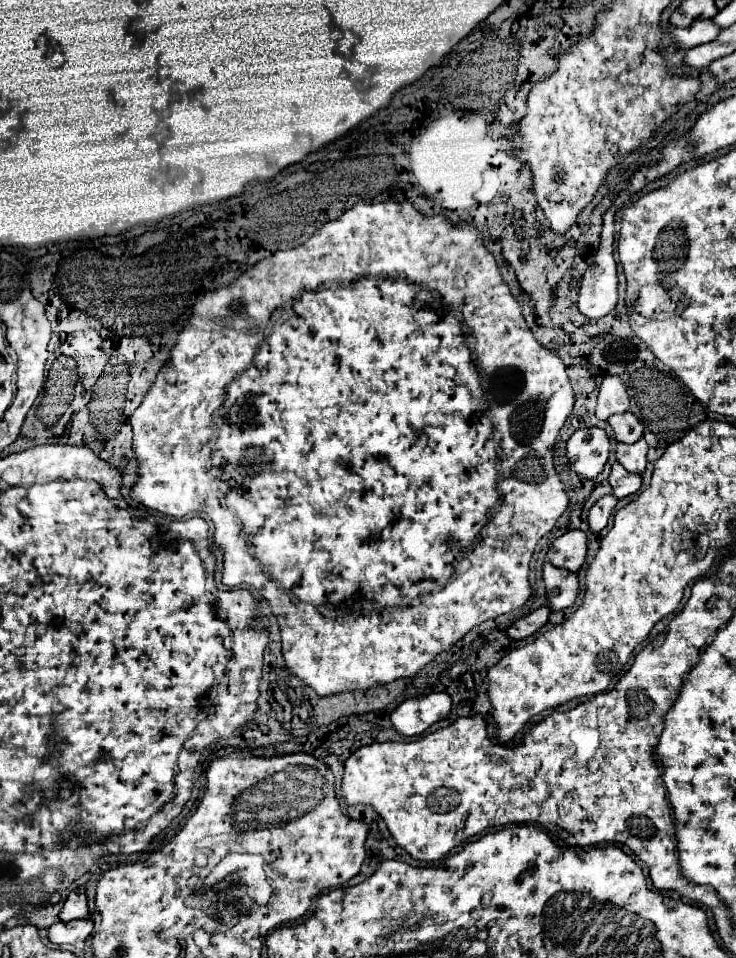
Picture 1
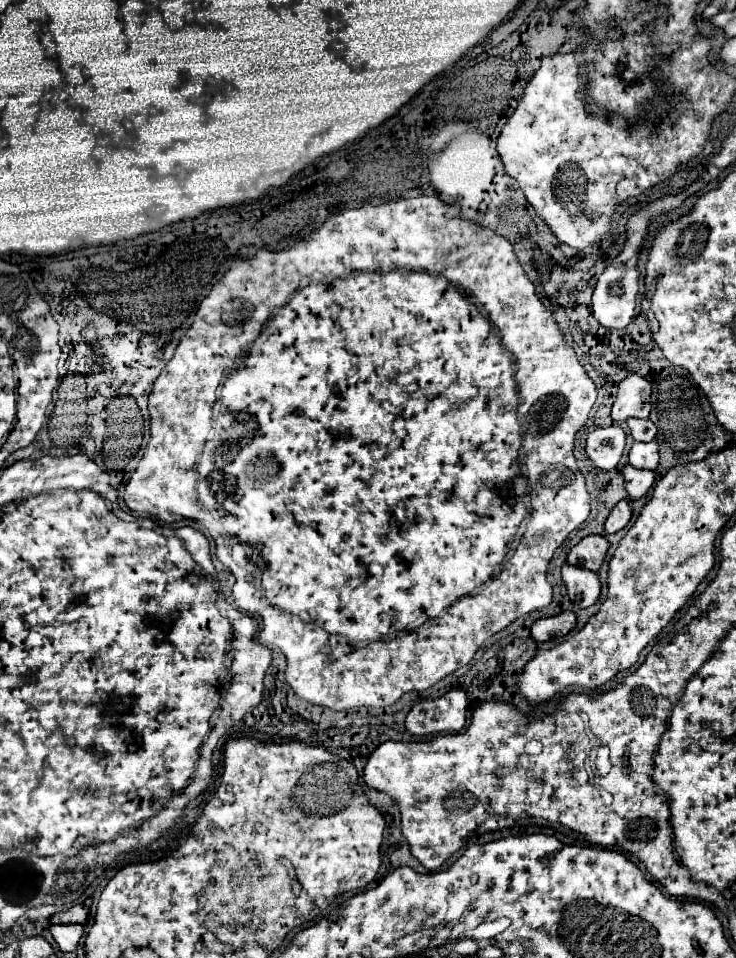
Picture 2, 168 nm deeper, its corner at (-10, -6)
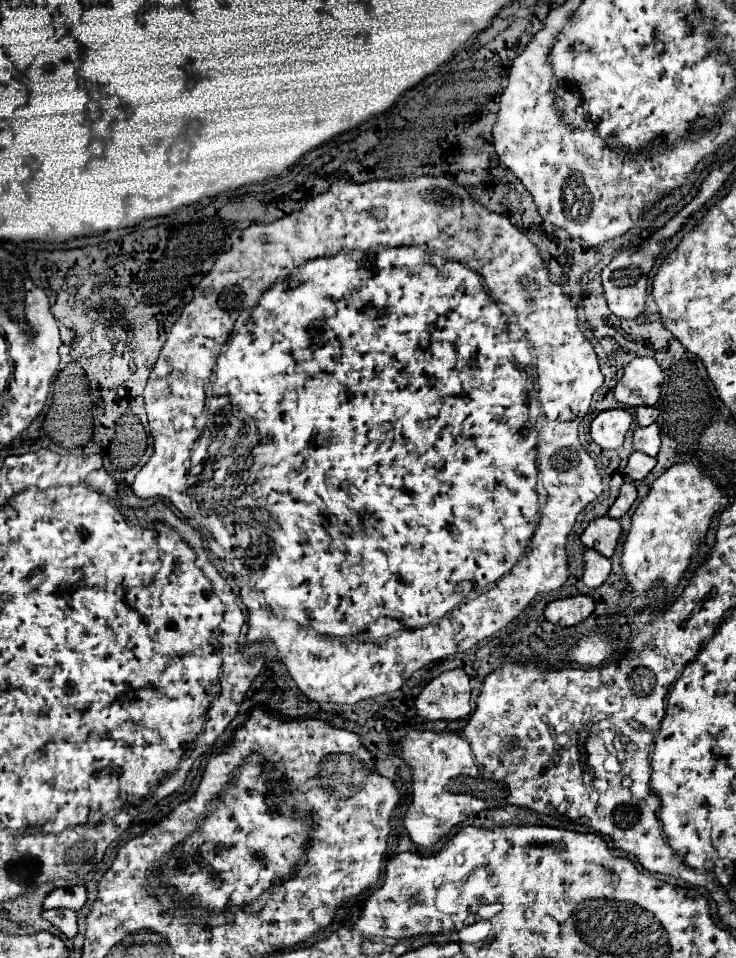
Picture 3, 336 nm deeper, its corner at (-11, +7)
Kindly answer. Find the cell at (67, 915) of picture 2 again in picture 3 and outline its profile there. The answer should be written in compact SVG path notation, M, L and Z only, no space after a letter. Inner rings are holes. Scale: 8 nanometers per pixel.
M74 886L74 888L56 888L48 894L44 900L44 910L52 908L70 908L70 910L80 910L88 898L86 886Z

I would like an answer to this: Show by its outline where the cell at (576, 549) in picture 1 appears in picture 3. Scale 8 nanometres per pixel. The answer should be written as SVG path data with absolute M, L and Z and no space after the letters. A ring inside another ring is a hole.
M602 516L602 518L594 518L588 528L582 532L580 536L580 542L586 546L586 548L592 548L596 552L600 552L602 556L610 558L614 554L614 548L616 548L616 542L618 542L618 536L620 536L620 522L614 520L614 518L608 518L608 516Z

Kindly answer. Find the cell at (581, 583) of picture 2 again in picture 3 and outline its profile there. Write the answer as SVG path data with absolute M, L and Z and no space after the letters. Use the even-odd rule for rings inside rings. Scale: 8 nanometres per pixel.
M584 550L584 574L582 580L588 588L598 588L610 574L610 560L596 550Z

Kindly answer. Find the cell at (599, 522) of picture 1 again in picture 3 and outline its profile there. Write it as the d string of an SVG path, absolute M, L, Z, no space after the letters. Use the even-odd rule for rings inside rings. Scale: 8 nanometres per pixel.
M630 482L622 484L616 502L614 502L614 504L610 506L610 510L608 510L608 516L610 516L610 518L620 518L620 516L624 516L624 514L632 508L634 500L636 500L636 488L634 488Z

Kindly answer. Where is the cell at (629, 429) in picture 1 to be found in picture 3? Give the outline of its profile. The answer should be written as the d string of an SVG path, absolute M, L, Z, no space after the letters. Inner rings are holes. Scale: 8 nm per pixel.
M638 406L634 408L634 414L636 414L638 426L650 426L658 418L658 410L652 406Z

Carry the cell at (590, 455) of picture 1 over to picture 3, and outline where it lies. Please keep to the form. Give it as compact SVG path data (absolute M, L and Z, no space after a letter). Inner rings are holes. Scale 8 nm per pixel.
M604 410L592 420L590 436L602 450L614 450L624 442L630 424L632 414L628 410Z

